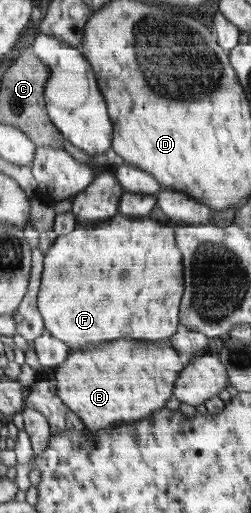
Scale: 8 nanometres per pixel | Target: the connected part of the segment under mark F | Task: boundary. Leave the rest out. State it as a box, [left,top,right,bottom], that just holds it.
[38,213,186,349]

